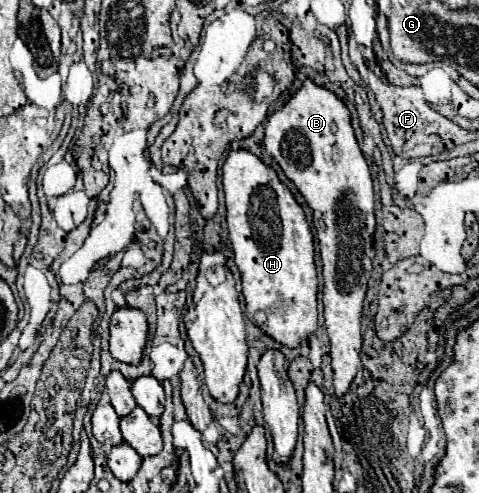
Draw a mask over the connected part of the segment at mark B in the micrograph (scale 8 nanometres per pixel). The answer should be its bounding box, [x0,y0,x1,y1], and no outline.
[264,78,374,396]

